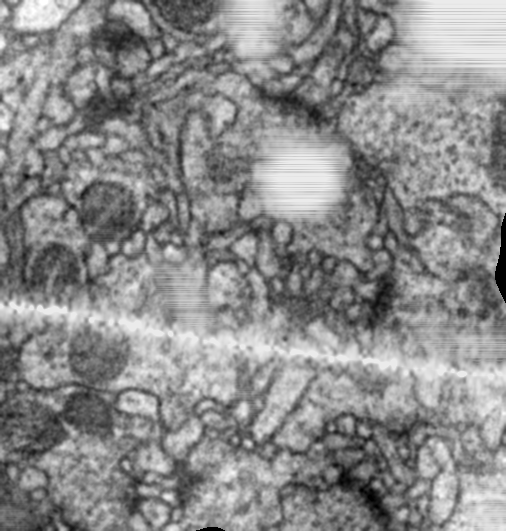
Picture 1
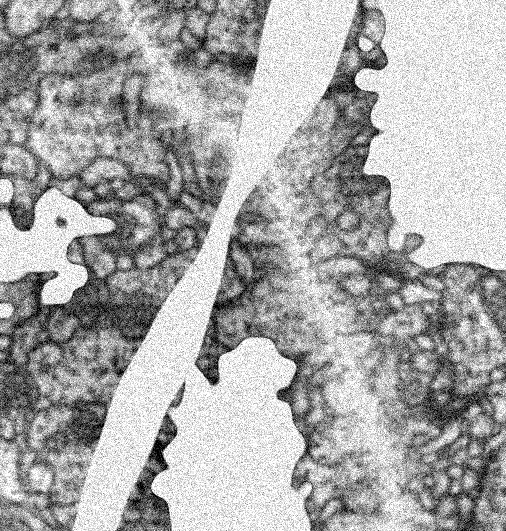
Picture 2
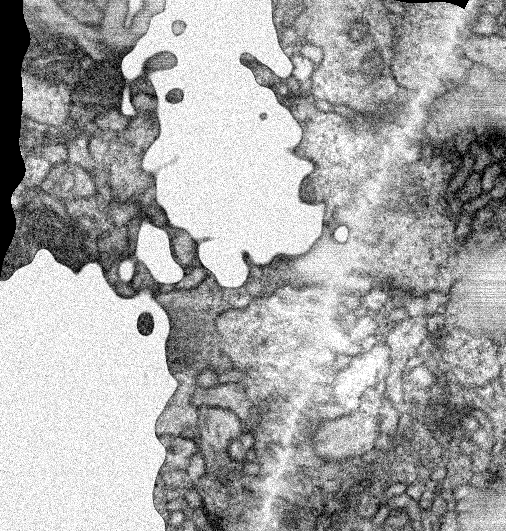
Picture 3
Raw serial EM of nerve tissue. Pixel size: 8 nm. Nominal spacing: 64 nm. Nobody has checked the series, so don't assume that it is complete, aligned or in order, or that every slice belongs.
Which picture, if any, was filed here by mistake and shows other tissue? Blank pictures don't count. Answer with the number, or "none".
none

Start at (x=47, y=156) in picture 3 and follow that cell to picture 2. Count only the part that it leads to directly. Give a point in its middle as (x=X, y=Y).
(x=0, y=135)

